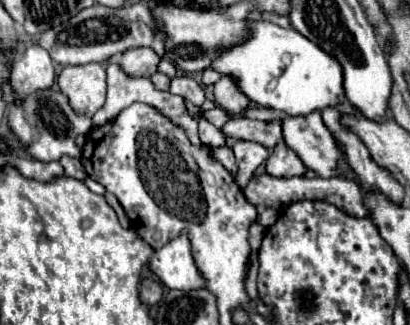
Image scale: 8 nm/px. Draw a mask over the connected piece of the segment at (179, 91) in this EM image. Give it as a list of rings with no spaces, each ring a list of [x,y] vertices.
[[[175,77],[175,79],[171,81],[169,91],[171,91],[173,95],[181,95],[185,101],[191,101],[191,103],[197,105],[197,107],[205,101],[203,89],[201,89],[201,87],[197,85],[197,81],[191,79],[191,77]]]

